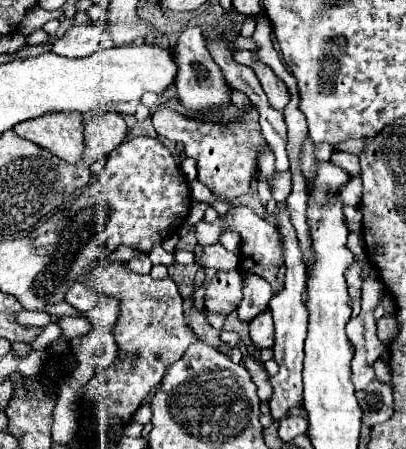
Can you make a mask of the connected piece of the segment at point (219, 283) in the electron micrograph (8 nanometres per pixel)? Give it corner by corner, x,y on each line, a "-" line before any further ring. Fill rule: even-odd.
236,270
216,272
214,280
206,288
204,308
214,314
224,314
224,316
230,314
236,308
236,304
242,300
242,288
238,278
240,276

